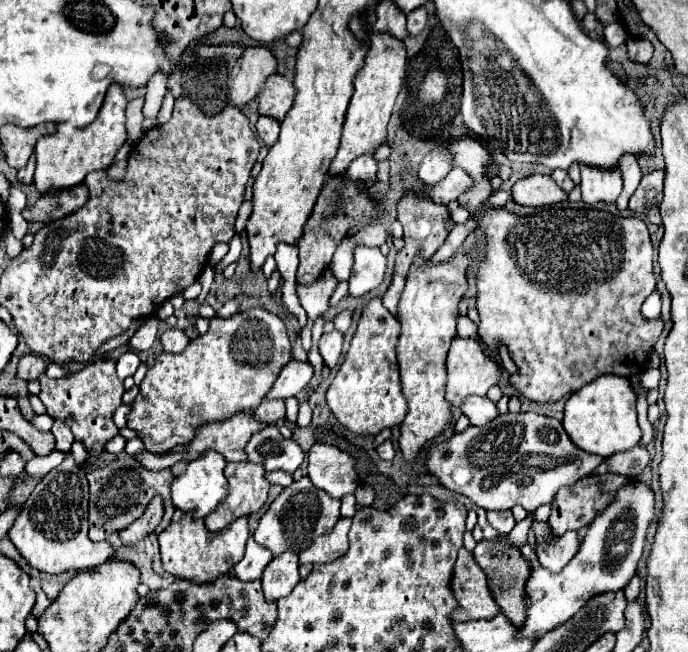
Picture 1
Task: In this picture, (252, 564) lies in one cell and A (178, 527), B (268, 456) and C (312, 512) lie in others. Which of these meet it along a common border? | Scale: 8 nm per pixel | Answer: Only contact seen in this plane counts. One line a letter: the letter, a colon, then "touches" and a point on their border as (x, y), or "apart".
A: touches (242, 556)
B: apart
C: touches (262, 546)

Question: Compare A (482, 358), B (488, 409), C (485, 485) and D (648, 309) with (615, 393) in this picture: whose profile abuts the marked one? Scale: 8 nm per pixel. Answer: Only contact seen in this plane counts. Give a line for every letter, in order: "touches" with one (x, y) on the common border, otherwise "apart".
A: apart
B: apart
C: touches (577, 445)
D: apart

